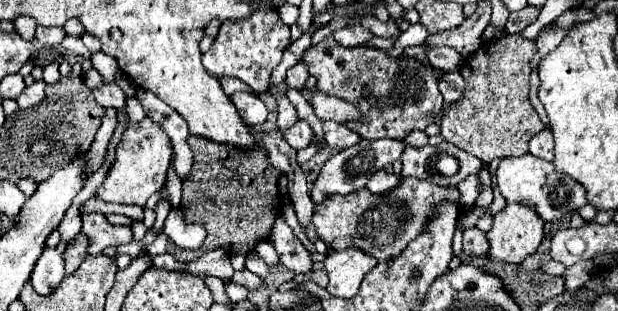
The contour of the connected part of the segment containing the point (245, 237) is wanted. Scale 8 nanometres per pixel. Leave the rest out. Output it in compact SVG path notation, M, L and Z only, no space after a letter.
M188 137L194 151L192 175L182 183L182 203L186 223L200 223L206 227L208 235L202 249L188 253L188 257L176 257L178 261L192 261L202 257L212 249L224 249L228 253L248 255L256 243L266 241L276 217L280 215L280 195L278 177L282 175L270 165L268 153L262 143L256 143L252 151L244 147L220 145L204 137Z

